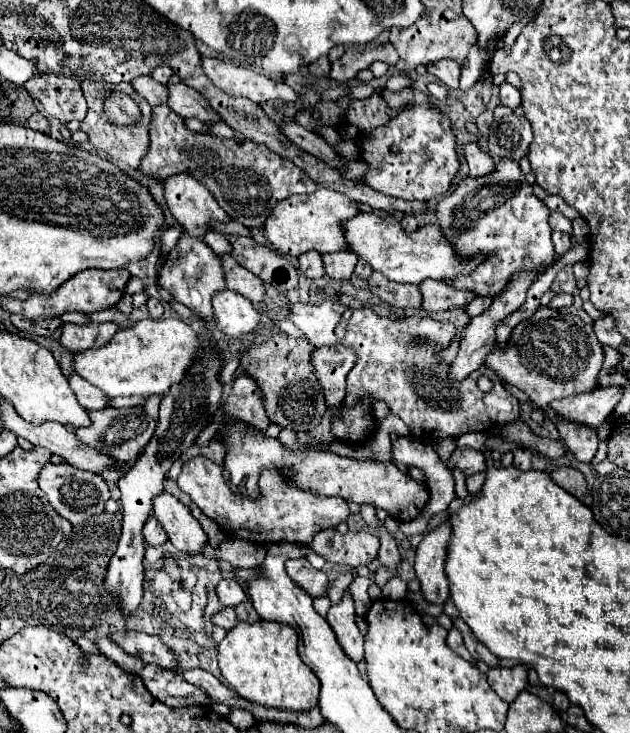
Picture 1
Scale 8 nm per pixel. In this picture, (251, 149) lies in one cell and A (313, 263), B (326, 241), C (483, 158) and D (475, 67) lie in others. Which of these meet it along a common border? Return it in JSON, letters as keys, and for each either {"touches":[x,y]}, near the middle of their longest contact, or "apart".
{"A":"apart","B":{"touches":[286,198]},"C":"apart","D":"apart"}

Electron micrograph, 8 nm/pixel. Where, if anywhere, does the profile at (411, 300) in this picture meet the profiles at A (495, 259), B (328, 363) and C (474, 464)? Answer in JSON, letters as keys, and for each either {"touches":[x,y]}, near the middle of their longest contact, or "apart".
{"A":"apart","B":"apart","C":"apart"}

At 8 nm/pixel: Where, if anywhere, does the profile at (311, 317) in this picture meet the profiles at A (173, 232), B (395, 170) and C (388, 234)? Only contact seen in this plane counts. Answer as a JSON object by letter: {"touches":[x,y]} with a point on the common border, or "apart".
{"A":"apart","B":"apart","C":"apart"}

